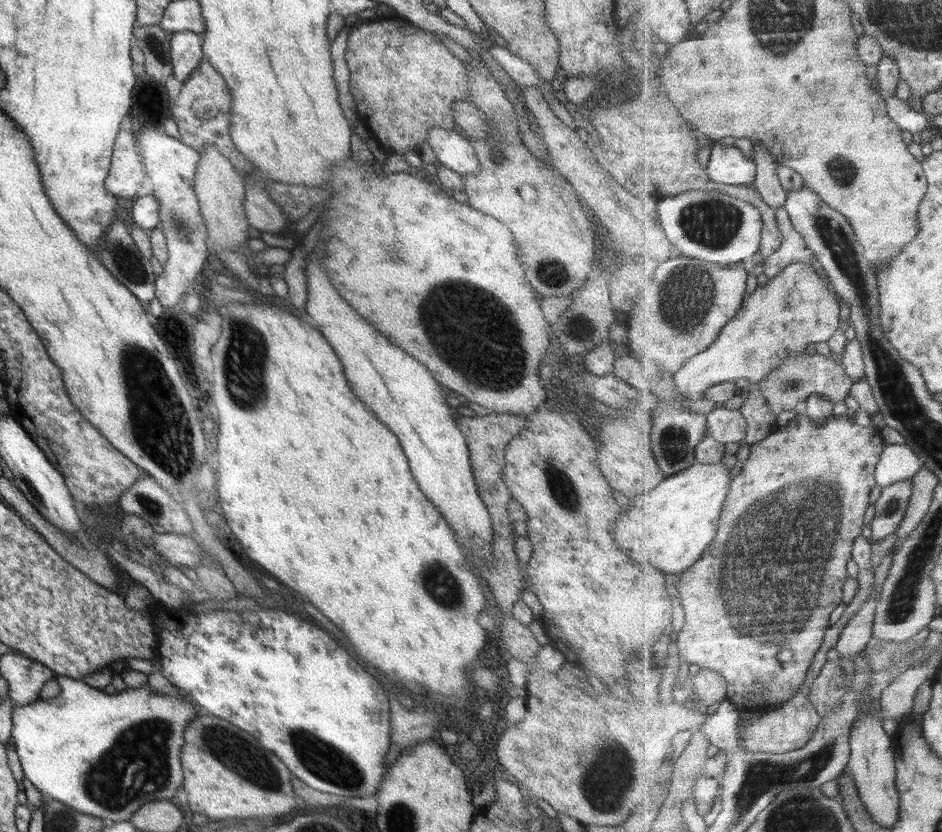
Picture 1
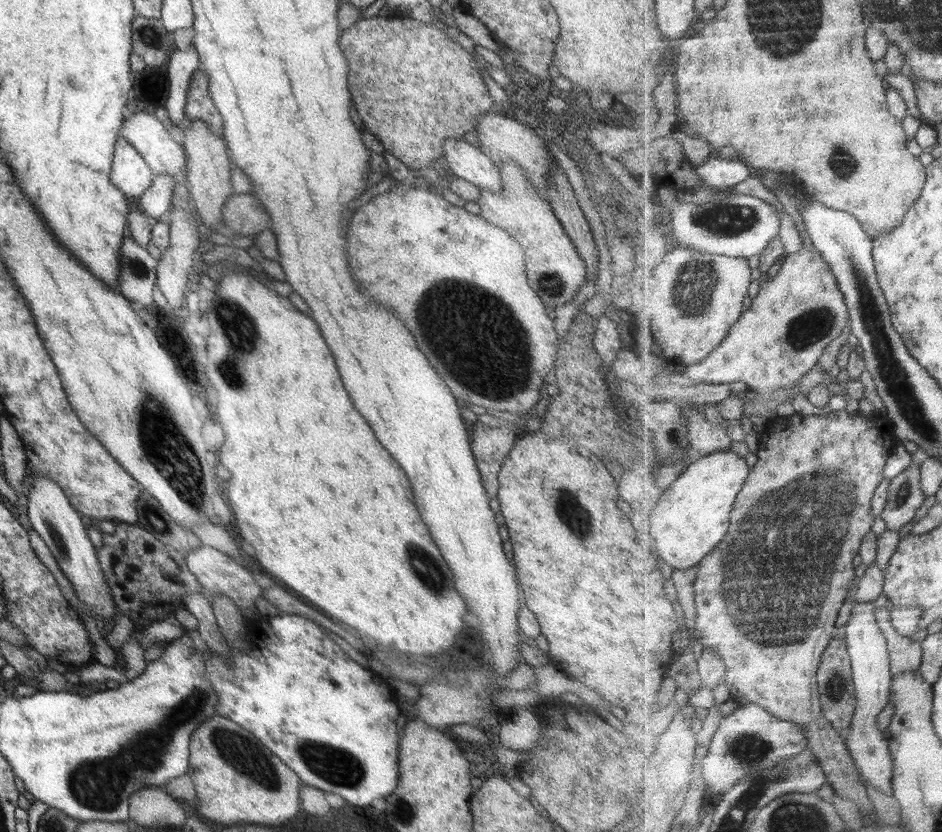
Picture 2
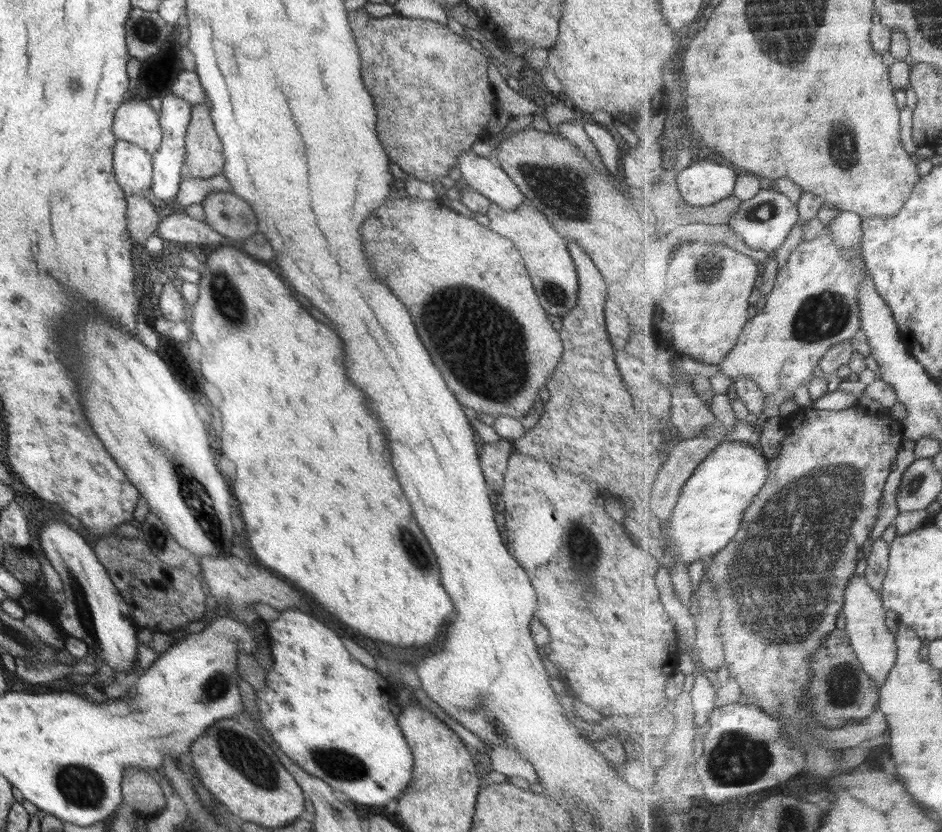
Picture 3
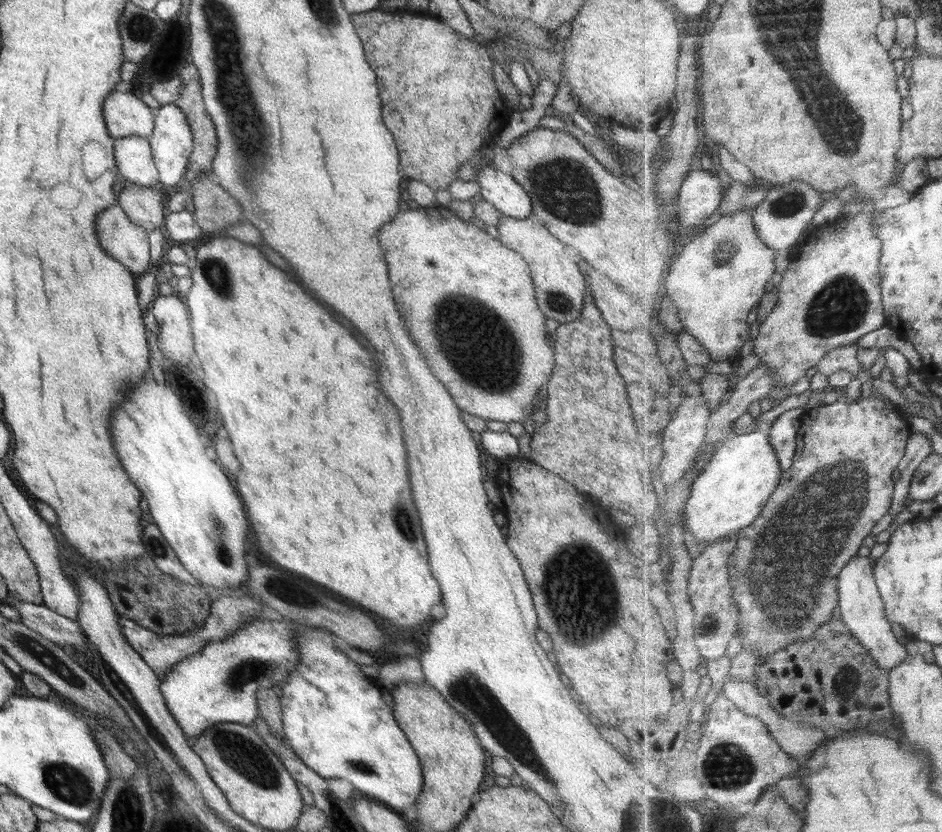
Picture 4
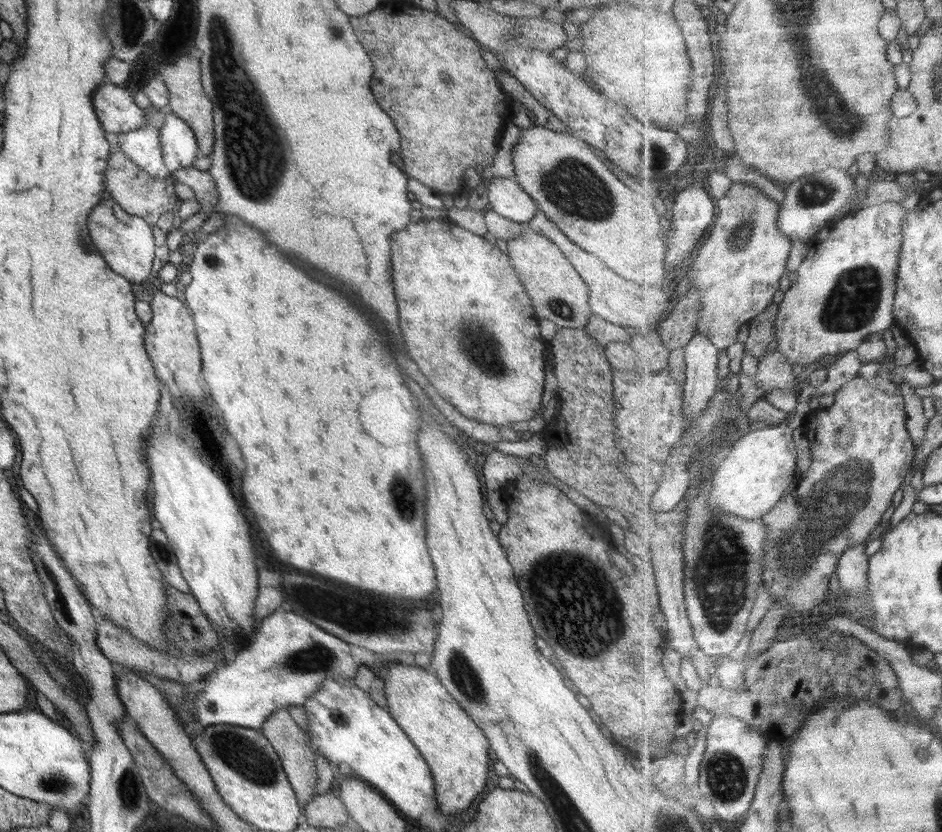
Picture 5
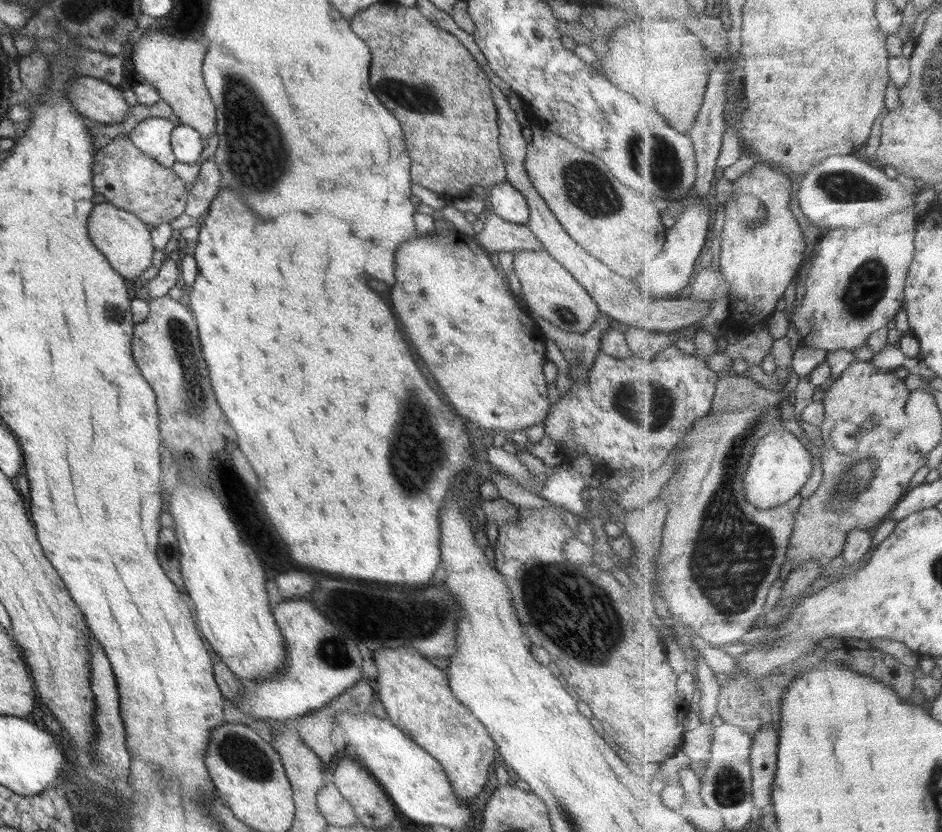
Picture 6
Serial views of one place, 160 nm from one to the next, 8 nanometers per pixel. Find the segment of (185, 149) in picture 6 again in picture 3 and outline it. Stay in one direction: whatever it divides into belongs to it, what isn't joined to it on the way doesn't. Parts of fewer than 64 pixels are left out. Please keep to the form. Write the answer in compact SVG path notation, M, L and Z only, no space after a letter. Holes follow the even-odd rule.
M165 94L161 101L158 123L160 124L161 138L152 158L152 185L151 192L159 200L174 199L180 181L182 180L184 154L186 153L184 140L190 119L190 104L173 96Z

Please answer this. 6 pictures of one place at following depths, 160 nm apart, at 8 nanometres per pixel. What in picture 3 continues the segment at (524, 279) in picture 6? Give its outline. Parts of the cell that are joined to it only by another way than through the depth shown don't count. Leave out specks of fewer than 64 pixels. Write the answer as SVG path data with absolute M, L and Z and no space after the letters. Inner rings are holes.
M490 203L486 216L489 218L488 228L510 240L521 255L541 308L551 316L562 317L569 312L576 305L578 278L565 238L555 232L550 222L530 205L507 212Z

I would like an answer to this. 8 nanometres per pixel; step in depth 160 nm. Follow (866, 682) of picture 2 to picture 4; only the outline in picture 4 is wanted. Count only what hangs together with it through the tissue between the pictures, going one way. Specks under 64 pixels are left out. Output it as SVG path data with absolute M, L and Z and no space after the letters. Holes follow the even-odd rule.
M869 556L855 557L843 567L838 576L838 589L840 594L840 611L845 624L854 632L854 635L863 643L885 670L891 671L899 664L905 662L909 655L905 645L901 644L895 634L891 632L891 623L886 615L886 604L882 593L878 589L874 575L873 562Z

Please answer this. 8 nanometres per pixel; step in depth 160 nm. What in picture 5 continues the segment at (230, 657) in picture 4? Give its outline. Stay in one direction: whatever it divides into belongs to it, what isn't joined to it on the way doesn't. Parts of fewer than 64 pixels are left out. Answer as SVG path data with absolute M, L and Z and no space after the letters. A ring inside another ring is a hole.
M277 609L258 622L254 634L247 643L231 659L224 661L212 676L201 680L201 687L194 696L187 696L192 702L194 722L202 727L219 723L236 727L259 729L260 726L278 708L298 711L302 704L316 691L320 684L328 678L352 680L356 675L358 663L349 655L346 642L327 634L322 628L315 626L310 620L304 619L293 611Z

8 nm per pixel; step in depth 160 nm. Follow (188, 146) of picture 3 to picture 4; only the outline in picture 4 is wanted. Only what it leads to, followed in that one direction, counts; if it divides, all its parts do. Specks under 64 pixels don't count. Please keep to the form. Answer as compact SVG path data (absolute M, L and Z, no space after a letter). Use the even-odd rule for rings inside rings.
M191 80L181 83L180 87L174 105L185 115L192 133L192 151L188 162L198 172L207 171L216 153L214 124L204 107L199 82Z

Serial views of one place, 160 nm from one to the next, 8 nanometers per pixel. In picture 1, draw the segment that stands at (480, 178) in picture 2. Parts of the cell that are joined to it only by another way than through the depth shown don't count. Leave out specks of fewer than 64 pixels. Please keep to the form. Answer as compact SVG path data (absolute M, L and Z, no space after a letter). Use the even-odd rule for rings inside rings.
M429 129L427 144L437 158L436 165L442 165L460 175L476 174L480 162L471 143L457 129Z

